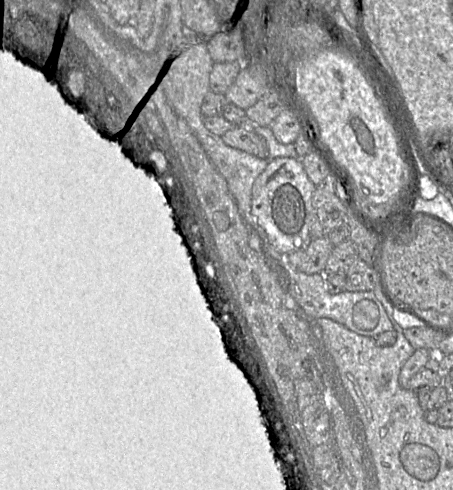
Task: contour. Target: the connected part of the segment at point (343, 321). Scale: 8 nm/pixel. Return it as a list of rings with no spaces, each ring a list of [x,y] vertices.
[[[289,268],[288,294],[297,305],[313,318],[331,319],[352,332],[365,337],[377,337],[385,331],[393,330],[388,315],[373,291],[342,291],[332,294],[327,290],[323,273],[305,274],[299,268]]]

